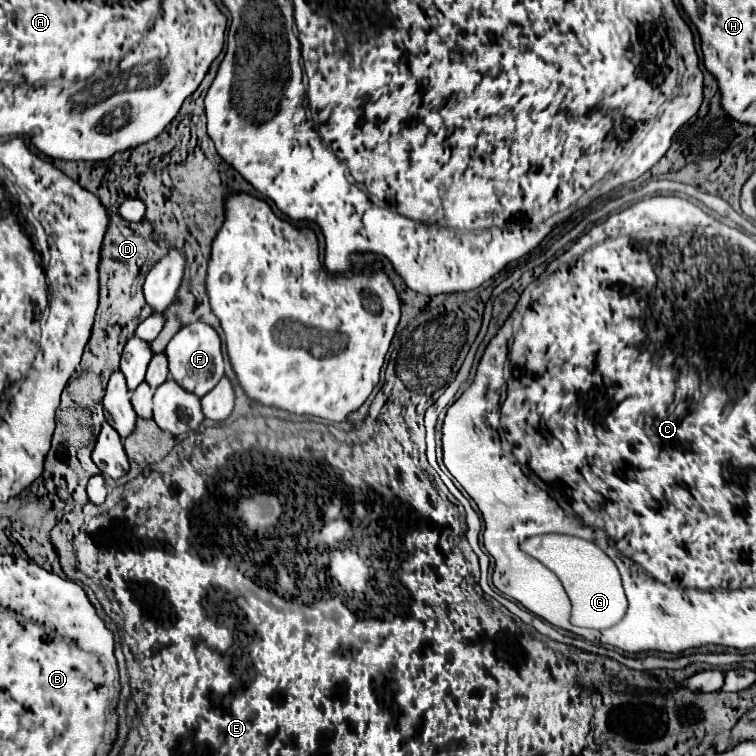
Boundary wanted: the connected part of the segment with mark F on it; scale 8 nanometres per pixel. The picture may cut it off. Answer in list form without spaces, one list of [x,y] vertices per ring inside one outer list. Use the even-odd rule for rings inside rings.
[[[204,322],[184,326],[168,342],[166,358],[168,358],[170,380],[180,384],[184,390],[196,394],[198,398],[208,394],[224,376],[224,358],[222,358],[222,350],[220,350],[220,338],[218,338],[216,330]]]

